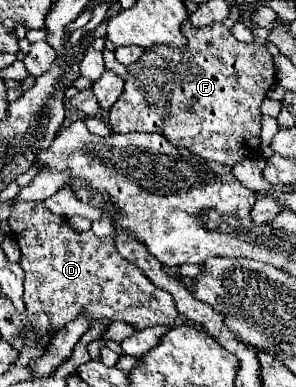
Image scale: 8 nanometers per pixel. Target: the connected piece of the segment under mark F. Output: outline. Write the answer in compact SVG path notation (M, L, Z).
M187 21L183 23L183 35L187 37L187 47L177 49L157 45L147 49L137 63L127 67L129 75L125 79L125 89L109 111L109 127L113 133L161 133L169 139L171 145L185 147L195 155L203 155L203 159L211 159L223 165L235 165L245 157L257 155L261 133L259 109L267 91L275 85L271 53L263 45L237 41L223 23L193 27L191 21Z

